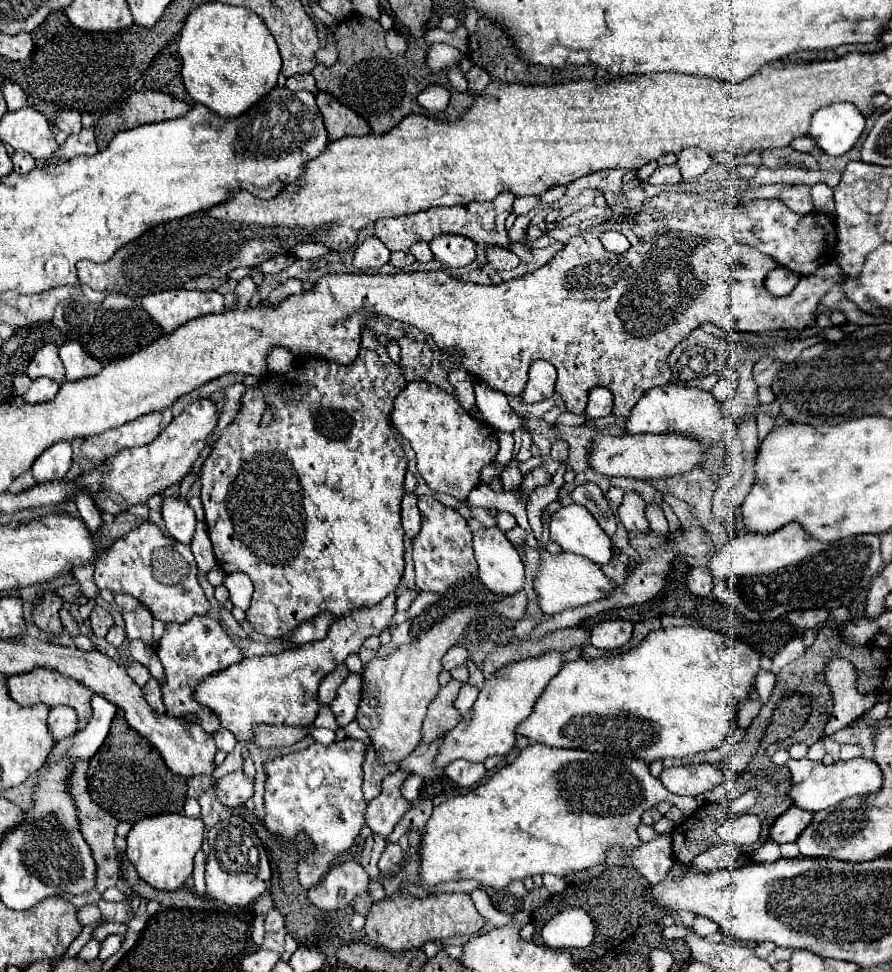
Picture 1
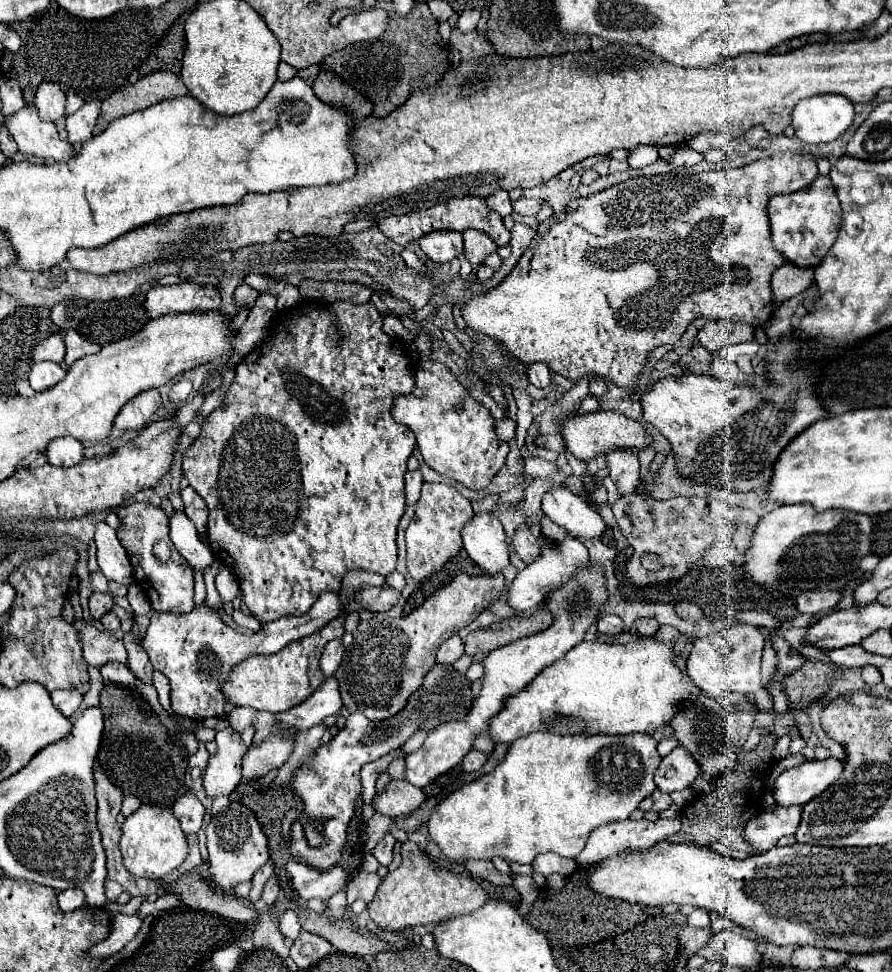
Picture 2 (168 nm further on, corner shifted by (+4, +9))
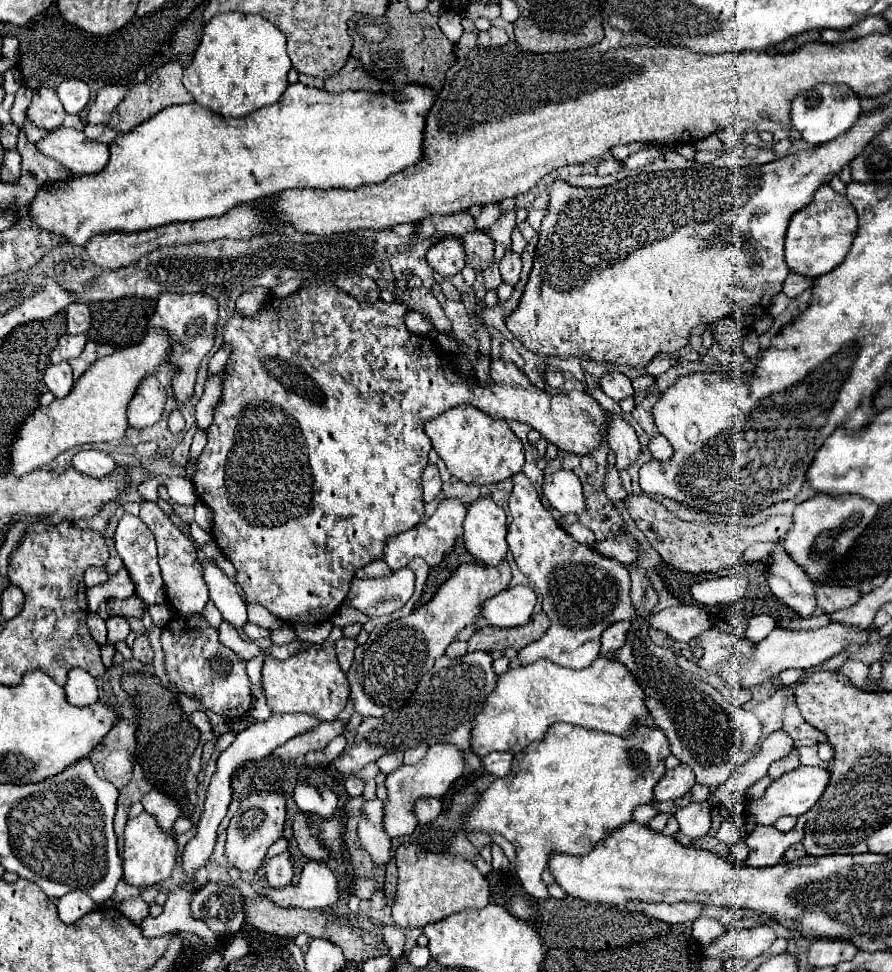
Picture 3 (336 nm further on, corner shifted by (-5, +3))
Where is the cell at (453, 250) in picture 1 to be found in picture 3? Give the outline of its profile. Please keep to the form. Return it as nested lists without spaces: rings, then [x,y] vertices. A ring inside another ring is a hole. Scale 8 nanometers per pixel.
[[[448,236],[442,238],[438,244],[434,244],[426,254],[428,264],[434,268],[434,272],[442,274],[444,278],[458,274],[464,268],[464,248],[460,246],[460,238]]]

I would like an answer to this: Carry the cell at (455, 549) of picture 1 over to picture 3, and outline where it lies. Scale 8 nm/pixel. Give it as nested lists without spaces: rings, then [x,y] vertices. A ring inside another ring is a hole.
[[[446,498],[434,516],[430,516],[426,522],[422,522],[420,526],[414,526],[412,530],[408,532],[402,532],[394,538],[388,540],[388,544],[384,546],[384,562],[388,562],[390,568],[404,568],[408,564],[410,558],[414,556],[420,556],[424,558],[430,566],[436,566],[442,562],[444,554],[450,552],[450,548],[454,546],[456,538],[462,536],[462,522],[464,522],[464,516],[466,516],[466,504],[462,504],[460,500],[456,498]]]

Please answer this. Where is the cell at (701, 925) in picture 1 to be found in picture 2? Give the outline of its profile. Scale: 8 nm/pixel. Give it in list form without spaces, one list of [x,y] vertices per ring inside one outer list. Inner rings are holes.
[[[703,908],[693,910],[693,912],[687,916],[687,924],[689,924],[689,926],[695,926],[695,928],[709,928],[709,912],[703,910]]]

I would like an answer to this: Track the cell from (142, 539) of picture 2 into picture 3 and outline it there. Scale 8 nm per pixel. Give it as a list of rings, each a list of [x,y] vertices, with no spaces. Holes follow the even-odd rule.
[[[144,500],[140,504],[140,520],[152,530],[156,544],[158,544],[158,558],[160,558],[160,568],[162,568],[162,578],[166,582],[166,596],[172,608],[176,608],[182,616],[190,614],[200,614],[204,606],[208,604],[208,586],[204,584],[204,574],[202,566],[198,562],[198,552],[196,544],[186,538],[178,526],[172,524],[172,520],[158,508],[156,502]]]

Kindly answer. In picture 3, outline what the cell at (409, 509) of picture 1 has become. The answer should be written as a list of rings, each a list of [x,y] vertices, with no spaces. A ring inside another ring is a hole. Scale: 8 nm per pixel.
[[[428,464],[424,468],[422,488],[424,488],[424,502],[432,502],[440,494],[442,480],[440,480],[440,472],[438,472],[438,468],[434,464]]]

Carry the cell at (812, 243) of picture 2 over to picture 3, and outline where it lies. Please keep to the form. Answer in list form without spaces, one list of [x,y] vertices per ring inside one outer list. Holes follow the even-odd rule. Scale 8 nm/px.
[[[824,184],[812,204],[796,212],[790,220],[786,232],[786,264],[788,270],[806,278],[818,278],[834,270],[848,254],[858,228],[858,214],[846,196],[836,194],[828,184]]]

